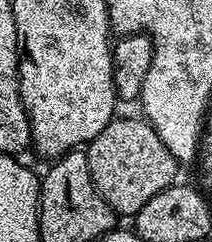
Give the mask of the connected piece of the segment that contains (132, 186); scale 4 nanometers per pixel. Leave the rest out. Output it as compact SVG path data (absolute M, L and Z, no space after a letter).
M114 117L109 124L87 144L89 168L95 189L118 216L132 217L163 189L172 187L178 178L177 158L159 141L159 133L144 118Z

